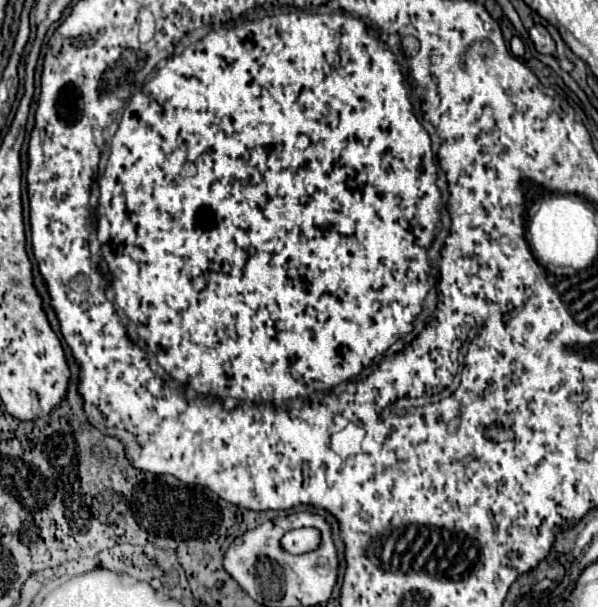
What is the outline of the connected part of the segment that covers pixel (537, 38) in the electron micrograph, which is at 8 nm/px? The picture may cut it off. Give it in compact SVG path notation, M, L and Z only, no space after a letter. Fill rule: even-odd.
M534 25L530 29L530 39L532 39L532 43L534 43L534 47L536 47L538 53L548 53L550 55L556 49L552 37L548 35L548 31L542 25Z

